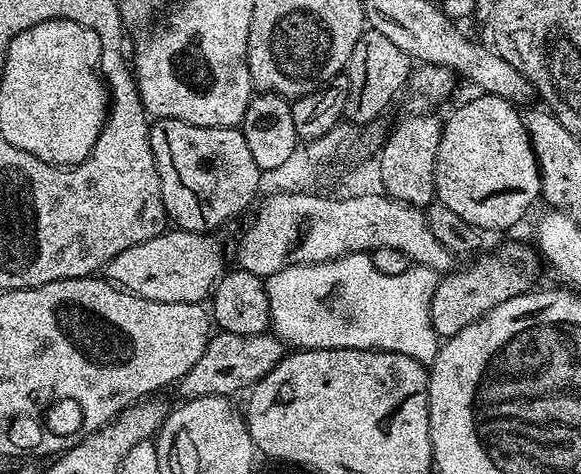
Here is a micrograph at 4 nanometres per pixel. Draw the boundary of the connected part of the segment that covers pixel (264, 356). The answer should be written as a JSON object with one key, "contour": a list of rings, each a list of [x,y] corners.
{"contour":[[[217,332],[210,337],[205,351],[199,361],[196,362],[182,378],[175,383],[178,399],[202,398],[203,396],[234,396],[242,390],[248,391],[263,376],[269,374],[271,368],[275,368],[287,353],[286,343],[272,333],[252,334],[251,336],[239,336]]]}

